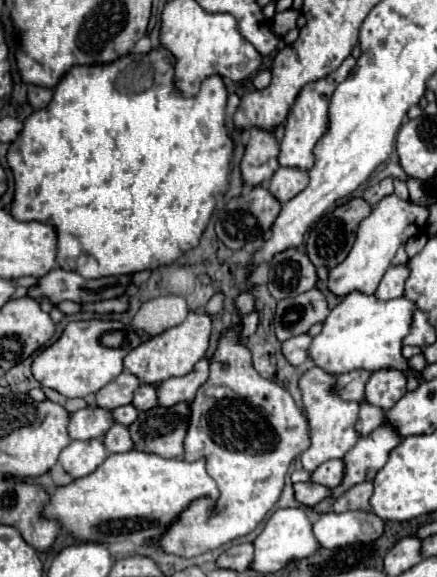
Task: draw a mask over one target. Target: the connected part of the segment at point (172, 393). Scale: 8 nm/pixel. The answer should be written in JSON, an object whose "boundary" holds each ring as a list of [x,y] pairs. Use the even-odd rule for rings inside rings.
{"boundary":[[[200,359],[188,375],[172,377],[172,379],[162,381],[156,389],[158,405],[160,407],[174,407],[182,401],[186,401],[186,403],[192,401],[194,393],[198,391],[198,387],[208,377],[208,367],[210,367],[210,359]]]}

